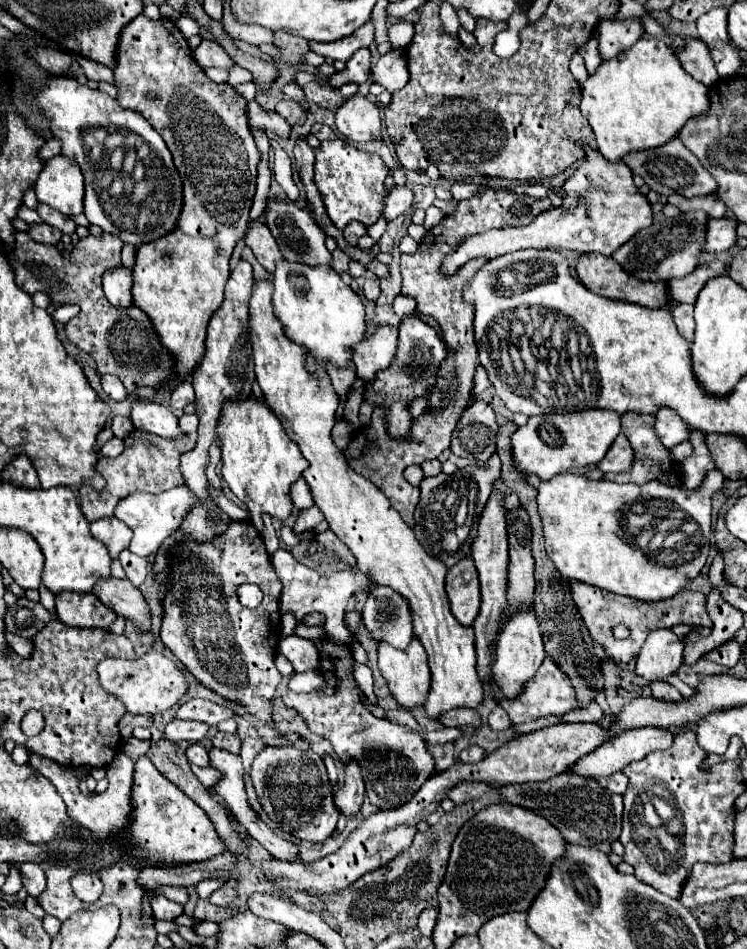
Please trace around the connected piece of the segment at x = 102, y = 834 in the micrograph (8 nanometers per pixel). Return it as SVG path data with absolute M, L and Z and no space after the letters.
M31 755L29 763L47 779L51 779L51 783L55 785L55 789L59 791L59 795L63 797L65 805L67 805L67 815L73 817L73 821L81 823L87 831L91 831L95 837L99 839L111 839L113 835L117 835L119 831L123 831L123 827L129 821L131 815L131 803L129 803L129 791L133 785L133 761L127 755L117 755L115 761L107 767L107 777L109 777L109 789L101 795L91 793L89 797L85 797L79 791L79 783L75 779L75 771L71 767L63 767L51 759L45 759L41 755Z

